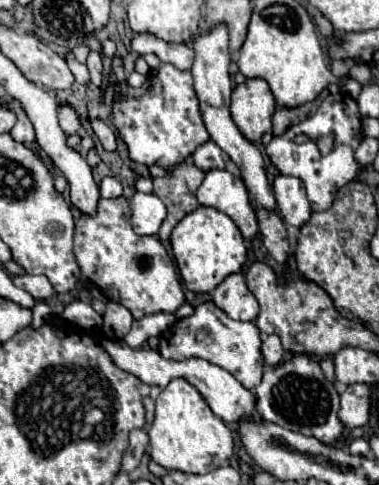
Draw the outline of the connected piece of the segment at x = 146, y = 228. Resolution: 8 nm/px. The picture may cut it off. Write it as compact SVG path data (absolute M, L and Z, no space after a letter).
M136 193L130 201L132 227L138 235L158 235L162 221L166 219L166 207L156 195Z

